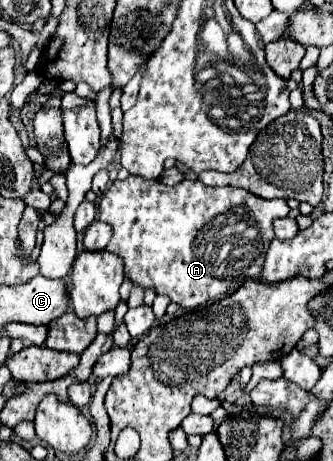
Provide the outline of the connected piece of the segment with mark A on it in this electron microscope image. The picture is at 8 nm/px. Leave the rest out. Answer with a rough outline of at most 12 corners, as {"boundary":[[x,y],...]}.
{"boundary":[[129,176],[105,250],[181,308],[261,276],[285,200]]}

